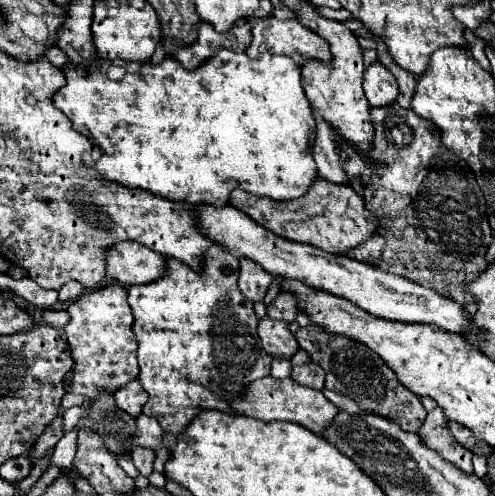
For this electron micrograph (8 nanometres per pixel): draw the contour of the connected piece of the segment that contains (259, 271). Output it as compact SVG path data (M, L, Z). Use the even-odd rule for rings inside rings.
M241 259L239 289L247 299L251 299L251 301L263 299L271 281L273 281L273 275L267 273L261 265L257 265L251 259Z

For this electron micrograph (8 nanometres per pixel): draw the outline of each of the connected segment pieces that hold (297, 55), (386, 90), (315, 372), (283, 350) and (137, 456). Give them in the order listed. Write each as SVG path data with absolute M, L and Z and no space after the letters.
M275 15L273 17L265 17L265 19L249 19L251 21L251 45L247 47L247 55L253 57L253 59L259 59L261 57L261 47L265 45L269 53L273 55L287 55L291 57L297 65L303 65L307 59L315 57L319 61L329 61L331 59L331 53L329 53L329 43L319 37L317 33L313 33L311 29L307 29L305 25L301 25L297 19L287 19L287 21L281 21L277 19Z
M375 61L375 65L369 65L365 69L363 89L371 107L391 105L399 95L397 79L379 61Z
M309 361L305 365L299 365L299 367L293 367L291 377L299 385L313 387L313 389L323 389L323 383L325 383L325 373L323 373L321 365L315 365L313 361Z
M265 315L263 319L259 319L257 333L261 337L263 349L275 357L289 359L299 349L299 343L297 343L295 335L289 331L287 321L275 321Z
M135 447L133 451L131 451L131 455L133 455L133 463L135 463L135 467L139 469L139 473L141 475L145 475L145 477L149 477L153 471L155 471L155 453L151 451L151 449L145 449L145 447Z

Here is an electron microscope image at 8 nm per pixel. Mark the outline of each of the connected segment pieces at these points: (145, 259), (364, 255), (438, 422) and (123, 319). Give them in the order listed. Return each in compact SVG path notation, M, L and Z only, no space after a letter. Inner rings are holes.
M123 241L113 245L105 253L107 277L125 285L141 285L159 279L165 271L163 255L139 245L135 241Z
M375 233L375 237L369 237L367 241L363 241L363 245L359 245L359 249L351 249L349 255L355 257L357 261L377 265L381 261L383 249L385 249L385 239L383 239L383 235Z
M439 407L427 413L427 419L421 425L421 429L419 429L419 437L431 449L435 449L443 459L455 463L465 473L473 473L473 465L471 465L473 453L469 453L463 445L459 445L455 441L455 437L449 433L449 421L441 413Z
M119 283L101 285L81 297L77 297L69 307L69 321L63 327L67 343L75 359L75 375L67 391L85 395L89 399L99 395L99 389L115 391L139 375L137 365L137 341L131 331L133 313L127 305L127 287Z

